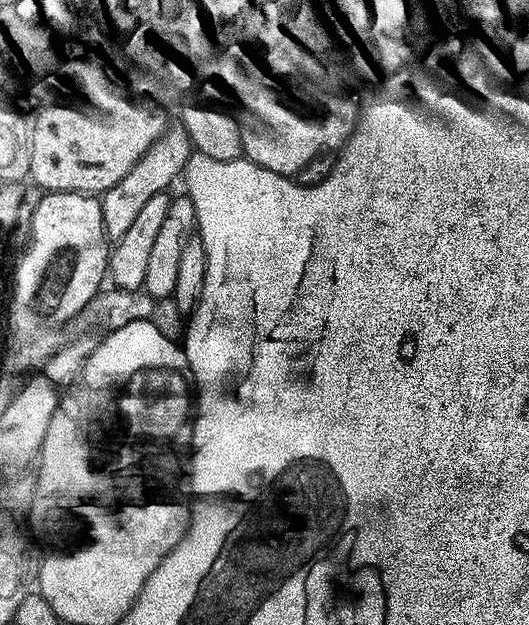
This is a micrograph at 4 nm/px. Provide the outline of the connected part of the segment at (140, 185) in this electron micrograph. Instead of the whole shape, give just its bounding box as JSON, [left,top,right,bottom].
[100,123,194,243]

